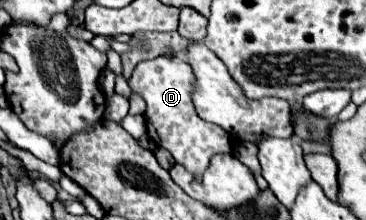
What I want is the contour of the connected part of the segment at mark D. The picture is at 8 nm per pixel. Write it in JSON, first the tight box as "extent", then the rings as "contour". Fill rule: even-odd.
{"extent":[130,57,232,177],"contour":[[[156,57],[152,61],[142,61],[134,69],[134,75],[130,79],[130,87],[146,99],[148,109],[146,109],[144,117],[146,117],[146,123],[148,123],[148,135],[154,139],[156,145],[164,147],[176,159],[176,163],[184,165],[196,177],[200,177],[204,173],[212,155],[232,153],[228,133],[222,127],[214,127],[214,123],[204,123],[196,115],[196,109],[194,109],[194,103],[192,103],[192,69],[182,59],[178,59],[178,57]]]}

